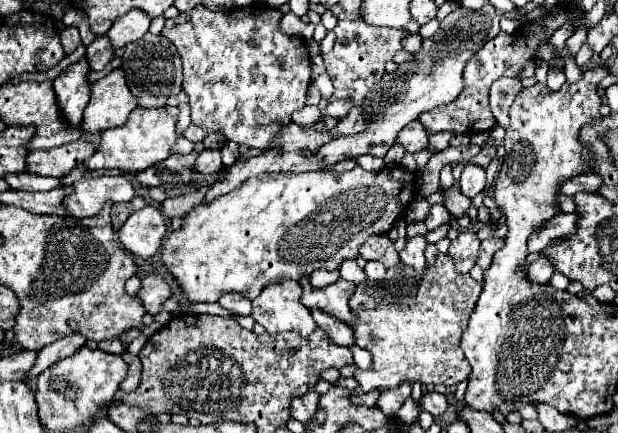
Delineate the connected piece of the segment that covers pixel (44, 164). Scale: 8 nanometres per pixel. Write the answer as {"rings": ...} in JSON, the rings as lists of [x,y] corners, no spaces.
{"rings":[[[76,140],[58,148],[30,152],[30,156],[26,156],[26,170],[38,176],[60,178],[66,176],[72,168],[76,168],[84,160],[88,160],[94,154],[94,150],[96,150],[94,144]]]}

